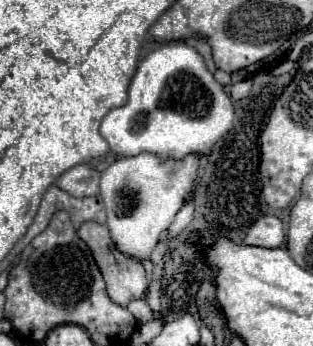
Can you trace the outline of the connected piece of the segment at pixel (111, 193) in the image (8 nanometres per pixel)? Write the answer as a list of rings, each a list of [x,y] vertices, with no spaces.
[[[140,153],[134,157],[120,157],[102,171],[100,197],[106,205],[106,225],[112,241],[124,255],[132,255],[140,261],[150,257],[152,249],[160,241],[160,233],[166,231],[176,213],[194,199],[198,167],[198,153],[184,159],[160,159],[154,153]]]

